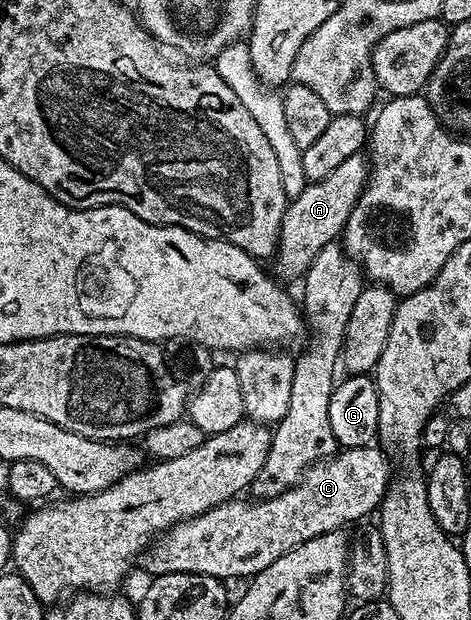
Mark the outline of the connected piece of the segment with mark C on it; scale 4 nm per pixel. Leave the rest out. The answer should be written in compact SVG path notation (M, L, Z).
M373 444L370 446L349 446L341 449L339 452L332 455L331 458L325 458L322 462L316 462L304 475L300 478L297 485L290 487L286 492L282 492L273 498L262 498L259 500L247 500L237 496L231 502L223 502L214 508L210 508L206 512L202 512L196 518L185 518L184 521L172 526L169 530L164 531L163 535L157 537L152 545L144 551L142 555L142 563L149 570L149 575L155 576L158 574L205 574L206 576L214 576L221 580L229 580L228 578L244 578L243 580L251 579L253 574L262 572L262 568L270 568L270 564L274 564L274 560L278 560L278 556L282 556L286 552L290 552L290 548L294 548L298 544L302 544L306 540L314 540L314 536L322 536L326 532L334 532L335 530L344 530L348 528L351 522L359 523L361 520L367 519L367 514L379 507L381 500L384 498L385 492L388 491L388 483L393 477L393 463L390 461L389 455L385 453L379 445Z

